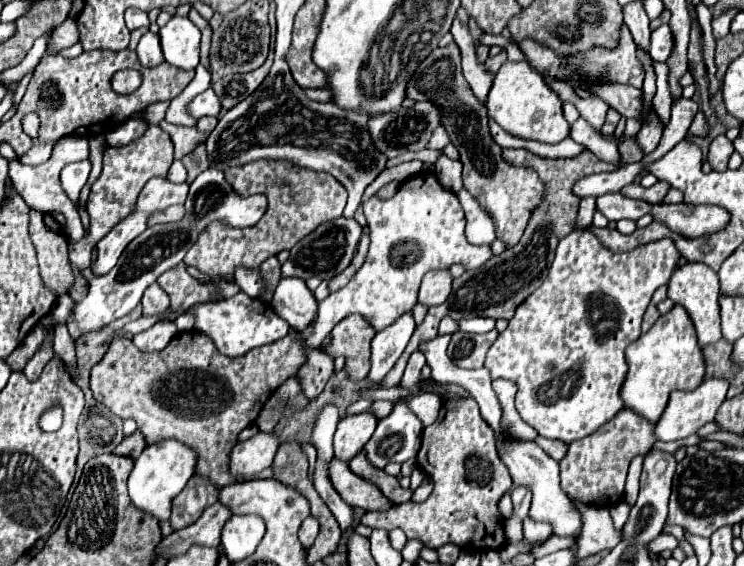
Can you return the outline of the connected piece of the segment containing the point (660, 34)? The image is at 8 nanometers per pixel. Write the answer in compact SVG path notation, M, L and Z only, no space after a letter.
M662 24L660 28L656 28L652 32L652 38L650 38L650 56L656 62L668 62L672 50L674 50L672 30L670 30L668 24Z

